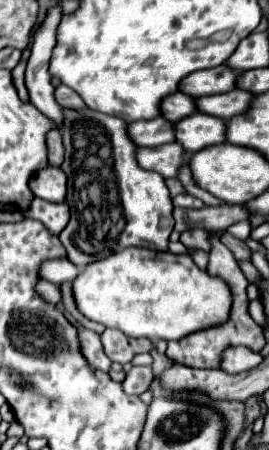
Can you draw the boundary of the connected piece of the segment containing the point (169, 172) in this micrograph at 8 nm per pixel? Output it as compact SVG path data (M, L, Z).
M176 142L156 146L156 150L138 148L136 150L136 162L144 170L158 172L162 178L176 178L178 166L184 164L184 148Z

